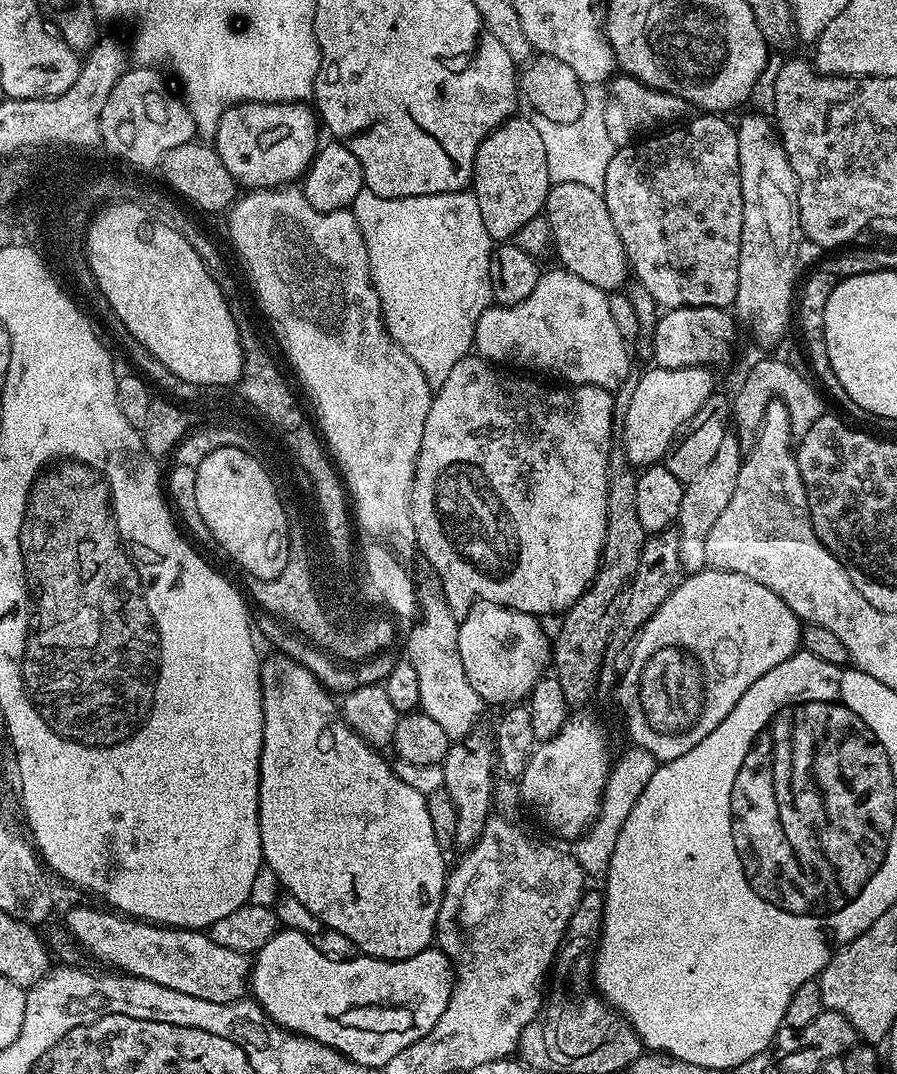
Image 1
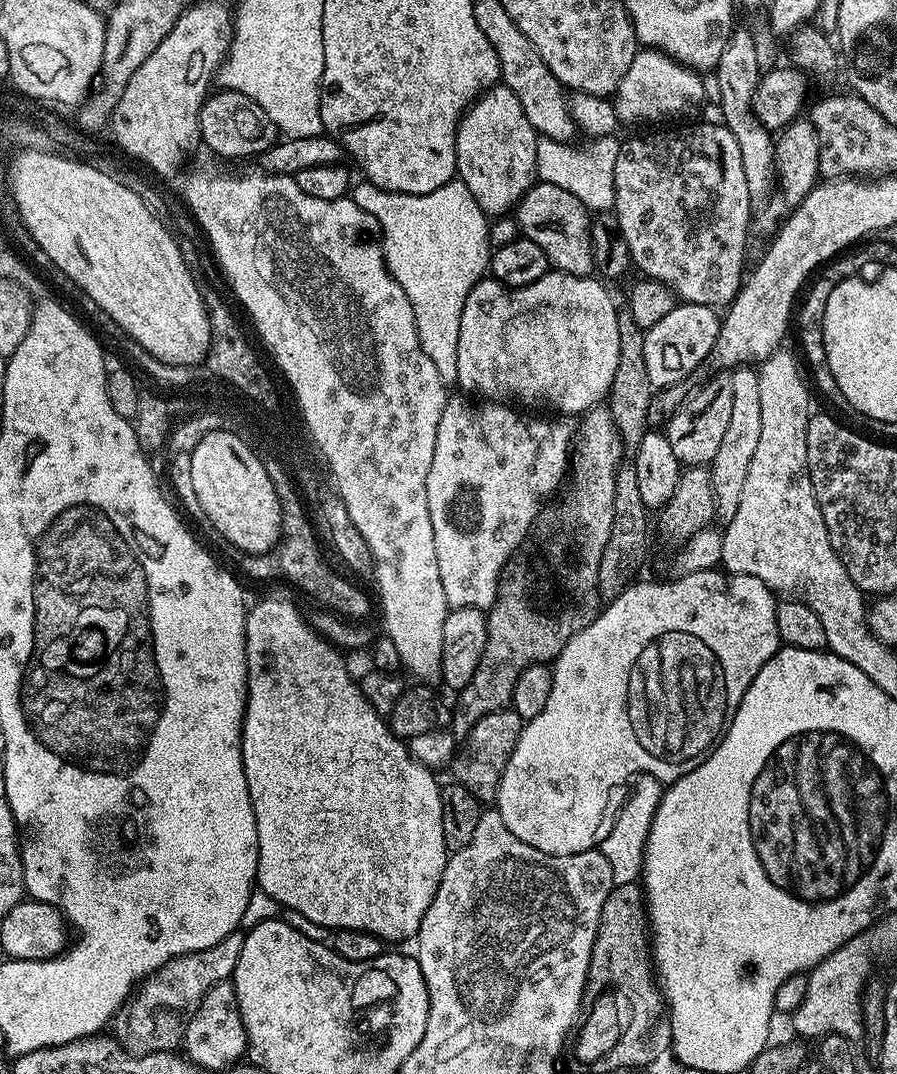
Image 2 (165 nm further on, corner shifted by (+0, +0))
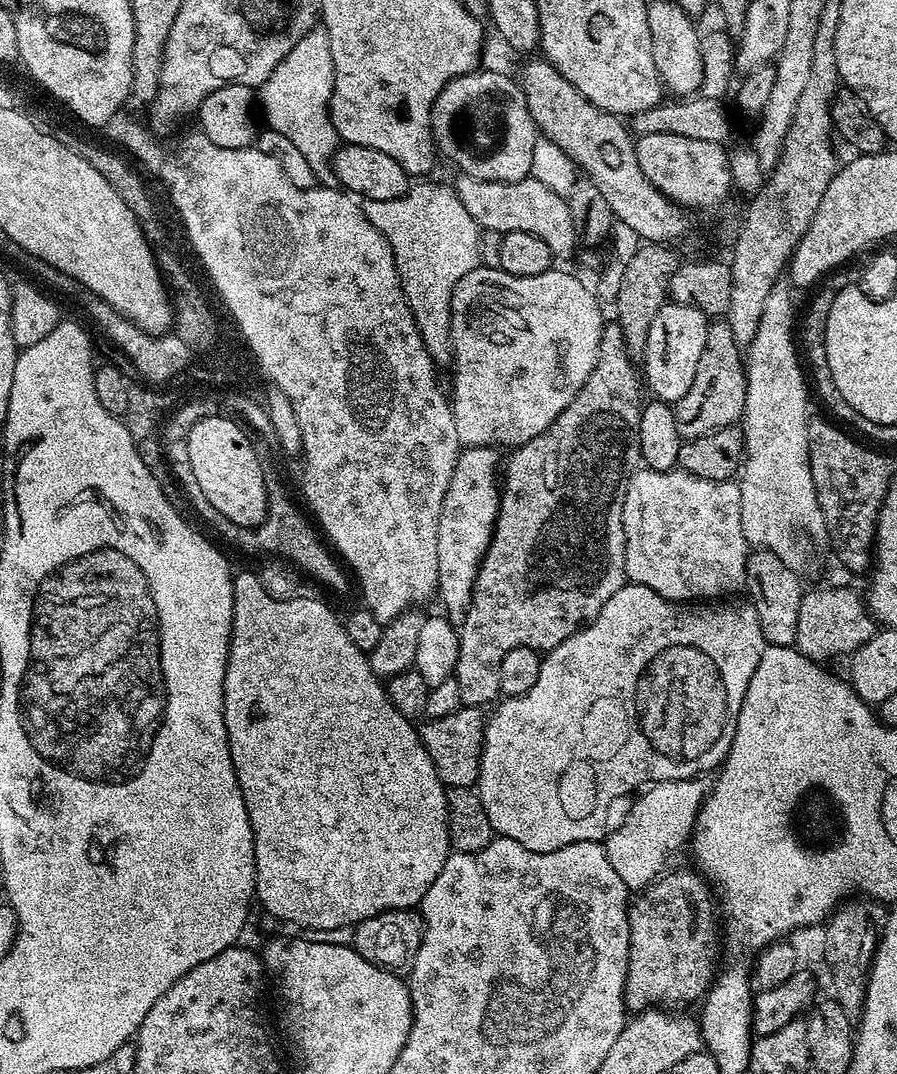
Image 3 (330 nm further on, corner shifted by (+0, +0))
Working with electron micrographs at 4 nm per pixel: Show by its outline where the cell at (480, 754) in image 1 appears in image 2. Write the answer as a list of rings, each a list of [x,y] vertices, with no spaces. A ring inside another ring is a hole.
[[[607,406],[589,408],[583,413],[584,420],[574,432],[570,467],[566,473],[566,487],[559,493],[557,504],[549,503],[541,507],[530,529],[530,535],[517,551],[500,585],[496,601],[486,612],[486,642],[478,670],[474,678],[459,689],[456,709],[452,712],[451,731],[463,738],[478,722],[494,710],[509,707],[514,694],[514,682],[518,674],[531,664],[548,664],[555,661],[561,650],[584,627],[596,619],[602,608],[600,587],[598,586],[598,568],[602,566],[602,554],[610,538],[610,526],[614,526],[614,482],[616,472],[622,467],[620,455],[626,452],[624,442],[618,434],[618,426]]]

